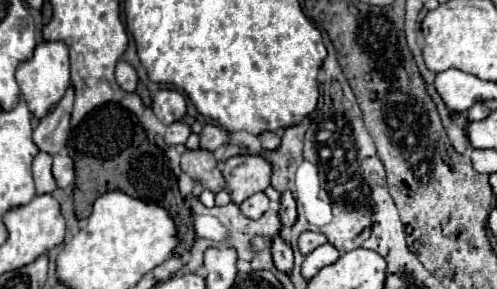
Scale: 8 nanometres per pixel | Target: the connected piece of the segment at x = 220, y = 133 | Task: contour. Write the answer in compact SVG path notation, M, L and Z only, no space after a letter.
M206 124L204 130L200 132L200 148L204 148L204 150L214 152L216 148L228 144L228 140L230 140L230 132L216 124Z

